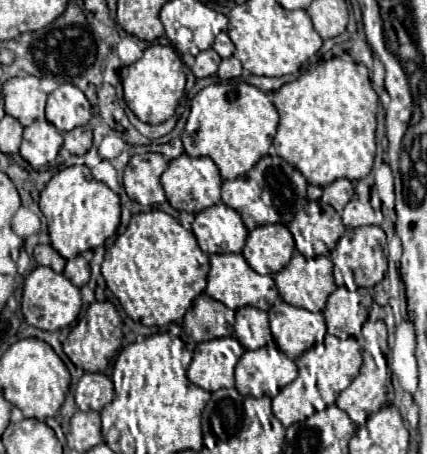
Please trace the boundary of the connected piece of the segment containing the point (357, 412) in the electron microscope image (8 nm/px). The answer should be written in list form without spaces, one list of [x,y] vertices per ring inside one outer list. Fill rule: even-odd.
[[[367,320],[361,330],[360,341],[362,343],[363,364],[359,376],[351,382],[349,388],[345,388],[339,398],[336,400],[336,406],[339,406],[343,412],[349,414],[349,418],[357,424],[363,426],[367,418],[383,408],[387,402],[387,387],[390,381],[389,366],[387,360],[390,358],[387,344],[387,327],[382,320],[371,322]],[[385,342],[385,354],[381,347]]]

